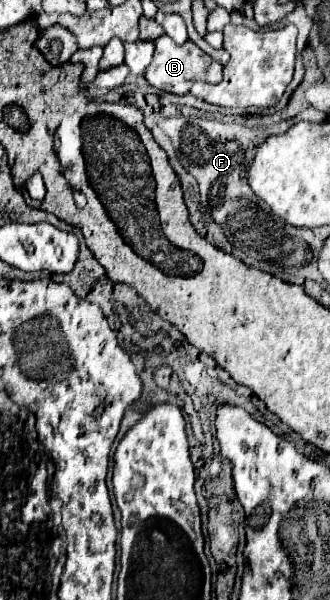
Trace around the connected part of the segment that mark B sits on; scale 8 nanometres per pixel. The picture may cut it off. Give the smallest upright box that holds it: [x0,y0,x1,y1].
[146,36,222,94]

